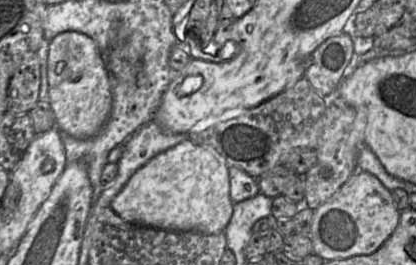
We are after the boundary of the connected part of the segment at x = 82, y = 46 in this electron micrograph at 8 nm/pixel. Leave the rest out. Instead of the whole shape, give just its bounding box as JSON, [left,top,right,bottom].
[48,31,112,140]

